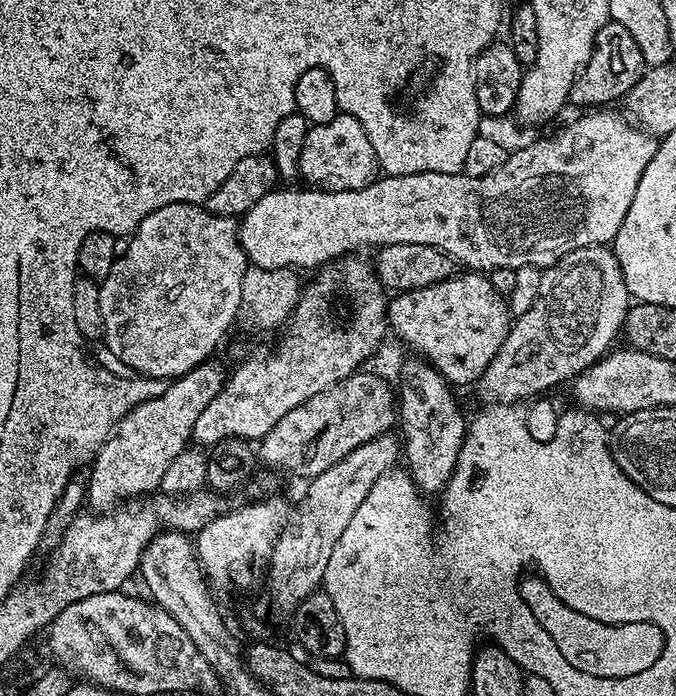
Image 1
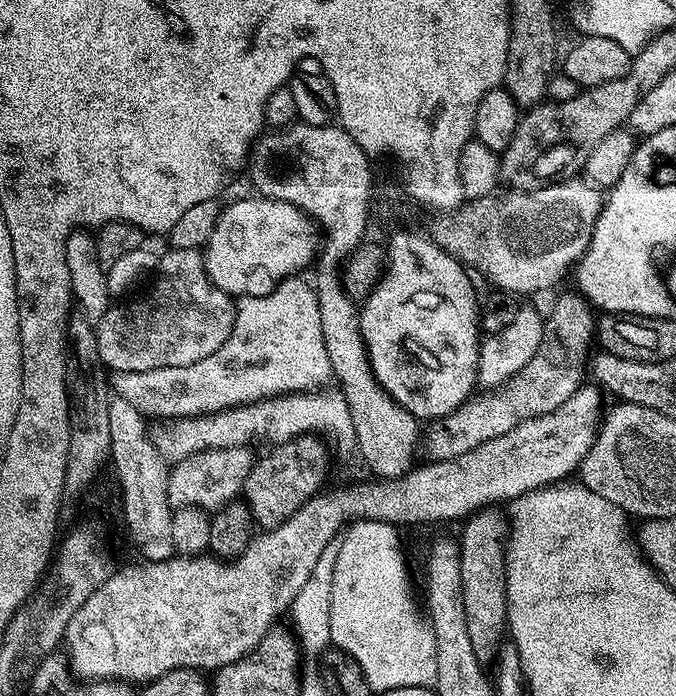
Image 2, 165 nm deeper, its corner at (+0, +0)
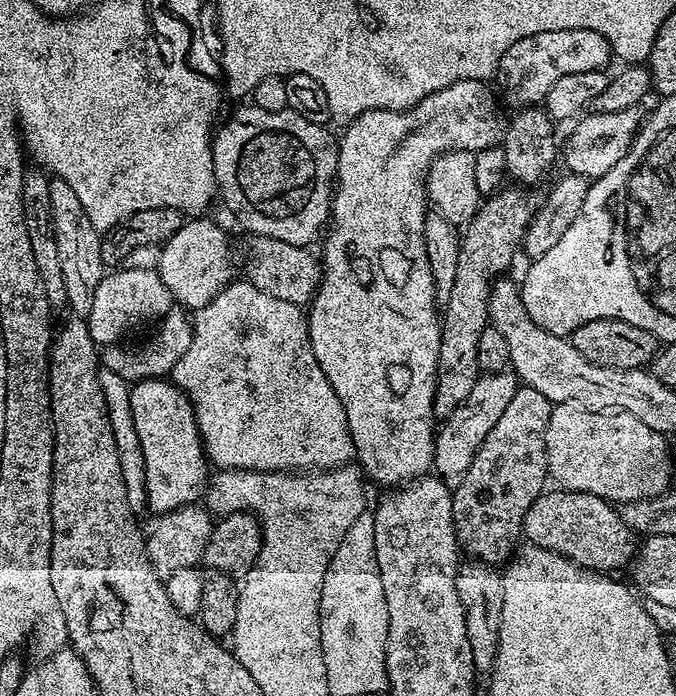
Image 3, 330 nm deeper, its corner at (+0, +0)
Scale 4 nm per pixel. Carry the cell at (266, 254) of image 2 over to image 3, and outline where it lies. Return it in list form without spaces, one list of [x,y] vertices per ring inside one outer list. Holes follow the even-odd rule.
[[[204,218],[185,219],[184,225],[159,249],[160,277],[172,291],[173,297],[188,310],[204,308],[234,280],[232,244],[227,234],[214,221],[200,219]]]

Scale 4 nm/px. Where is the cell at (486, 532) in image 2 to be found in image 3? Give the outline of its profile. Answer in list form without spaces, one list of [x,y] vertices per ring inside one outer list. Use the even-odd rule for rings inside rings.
[[[527,386],[517,387],[514,398],[506,405],[506,410],[494,425],[494,430],[486,434],[486,442],[478,446],[478,454],[474,454],[474,462],[459,477],[452,493],[452,517],[456,531],[456,543],[471,559],[480,560],[483,564],[500,566],[517,551],[518,543],[524,530],[526,510],[545,491],[544,480],[549,479],[548,459],[546,458],[546,426],[550,422],[550,414],[554,405],[546,398],[546,394],[538,394],[538,390]]]

